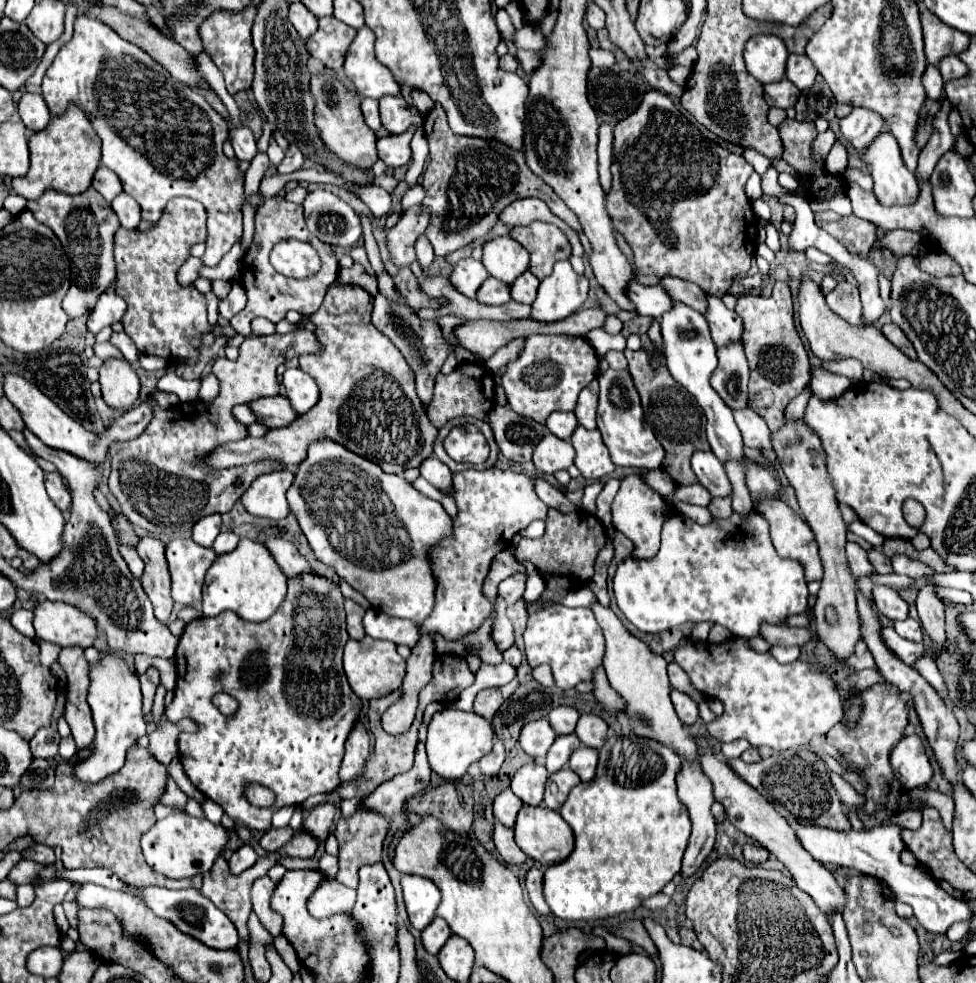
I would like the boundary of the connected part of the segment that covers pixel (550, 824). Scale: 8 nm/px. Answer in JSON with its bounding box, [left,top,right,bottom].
[514,805,574,866]

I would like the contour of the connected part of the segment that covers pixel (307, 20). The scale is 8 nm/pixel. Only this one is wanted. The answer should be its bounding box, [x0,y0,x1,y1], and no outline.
[288,1,318,41]

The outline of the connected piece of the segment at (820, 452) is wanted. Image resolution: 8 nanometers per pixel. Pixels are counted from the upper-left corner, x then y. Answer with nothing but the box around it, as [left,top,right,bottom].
[772,419,860,657]

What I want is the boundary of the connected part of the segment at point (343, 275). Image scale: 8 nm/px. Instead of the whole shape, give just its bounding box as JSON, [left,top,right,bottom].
[338,263,378,295]

